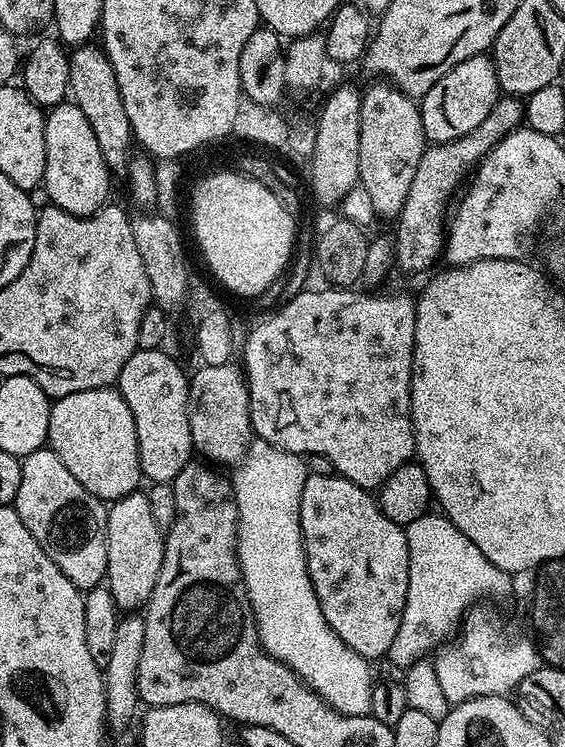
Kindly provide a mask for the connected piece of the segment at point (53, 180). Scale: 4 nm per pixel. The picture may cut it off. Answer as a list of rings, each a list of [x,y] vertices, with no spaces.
[[[71,102],[57,104],[45,115],[46,170],[42,185],[49,192],[51,207],[61,208],[75,216],[92,216],[109,203],[110,173],[102,158],[102,149],[94,139],[94,130],[86,114]]]

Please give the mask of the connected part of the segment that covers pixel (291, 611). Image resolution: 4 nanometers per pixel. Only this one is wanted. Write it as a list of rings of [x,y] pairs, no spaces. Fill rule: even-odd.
[[[256,438],[234,471],[230,479],[240,519],[236,524],[236,557],[252,603],[260,645],[278,662],[294,669],[340,715],[369,715],[373,665],[330,630],[306,566],[300,525],[302,486],[306,486],[310,474],[305,457],[283,452]]]

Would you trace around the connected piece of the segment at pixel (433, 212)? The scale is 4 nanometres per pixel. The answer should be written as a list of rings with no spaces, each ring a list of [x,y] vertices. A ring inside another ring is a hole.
[[[505,95],[482,118],[482,126],[470,130],[462,138],[454,138],[445,144],[429,143],[424,149],[418,170],[406,195],[405,206],[394,220],[394,233],[397,236],[395,267],[404,272],[424,272],[437,259],[441,259],[446,235],[446,209],[449,207],[448,195],[479,164],[480,160],[506,134],[524,124],[524,100]],[[448,204],[448,205],[447,205]],[[444,207],[445,212],[444,212]]]

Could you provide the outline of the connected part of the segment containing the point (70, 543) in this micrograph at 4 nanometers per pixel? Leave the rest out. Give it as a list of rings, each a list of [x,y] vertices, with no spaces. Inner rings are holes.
[[[45,446],[34,450],[22,460],[22,482],[18,482],[18,494],[14,501],[14,507],[18,518],[34,534],[38,546],[46,550],[50,562],[74,582],[74,586],[81,590],[89,588],[99,588],[105,583],[108,575],[108,563],[106,562],[106,530],[108,529],[108,508],[105,501],[99,500],[70,470],[66,470],[66,462],[58,458],[58,454],[53,452],[51,447]]]

